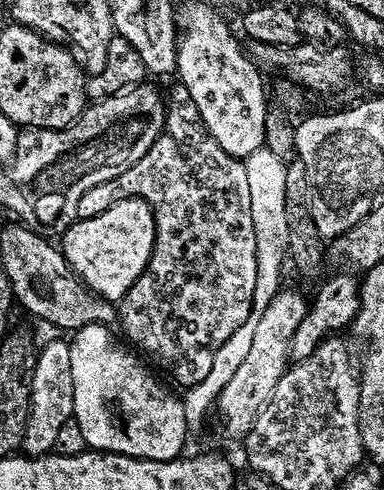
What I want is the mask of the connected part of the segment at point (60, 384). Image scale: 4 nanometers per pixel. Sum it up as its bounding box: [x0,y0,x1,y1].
[22,340,74,456]

